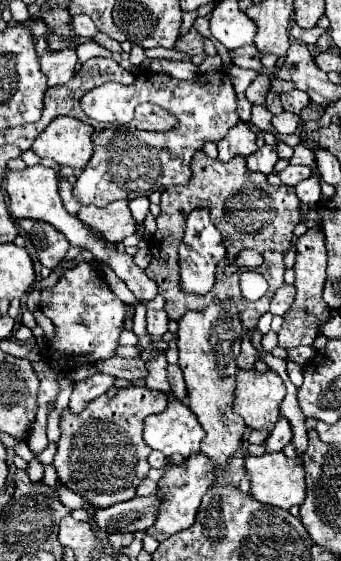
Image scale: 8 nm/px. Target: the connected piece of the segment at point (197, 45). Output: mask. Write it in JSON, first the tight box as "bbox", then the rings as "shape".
{"bbox":[176,28,204,56],"shape":[[[190,28],[190,32],[182,34],[176,42],[176,50],[188,54],[188,56],[196,56],[196,54],[204,54],[204,38],[198,34],[196,28]]]}

